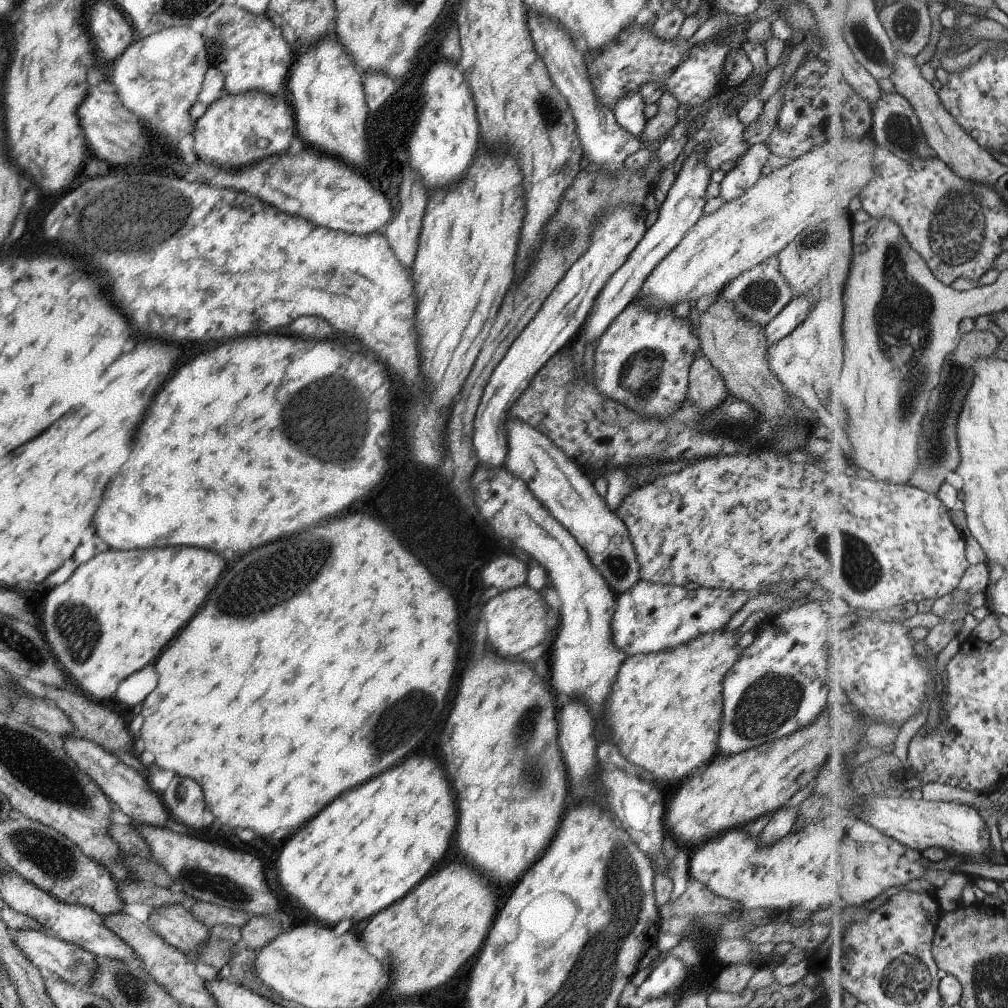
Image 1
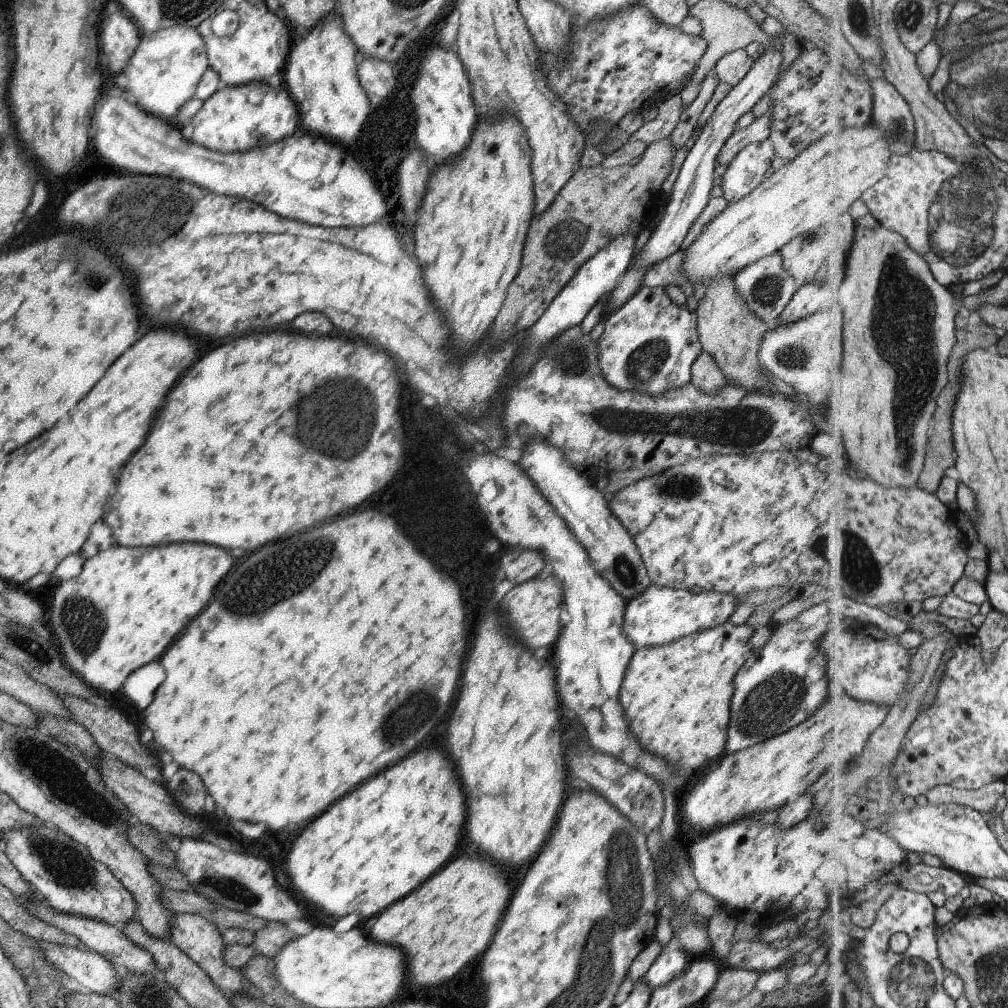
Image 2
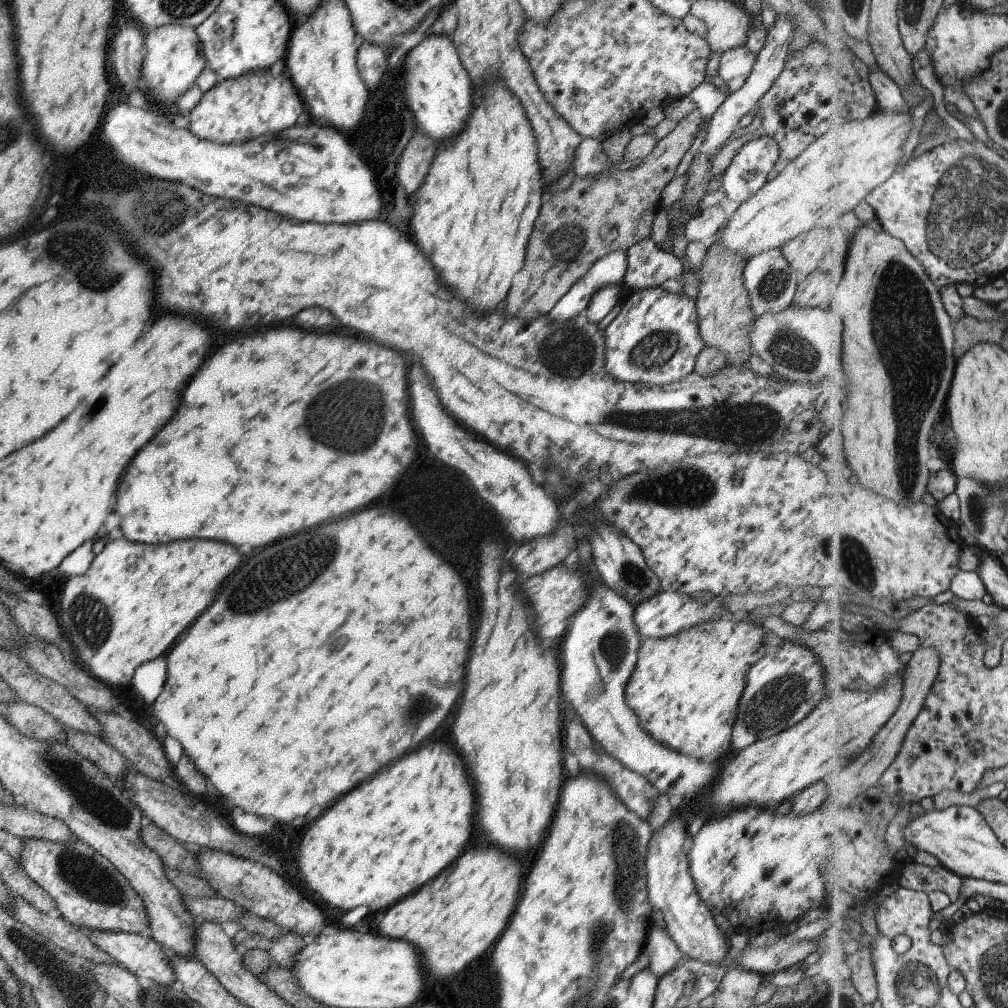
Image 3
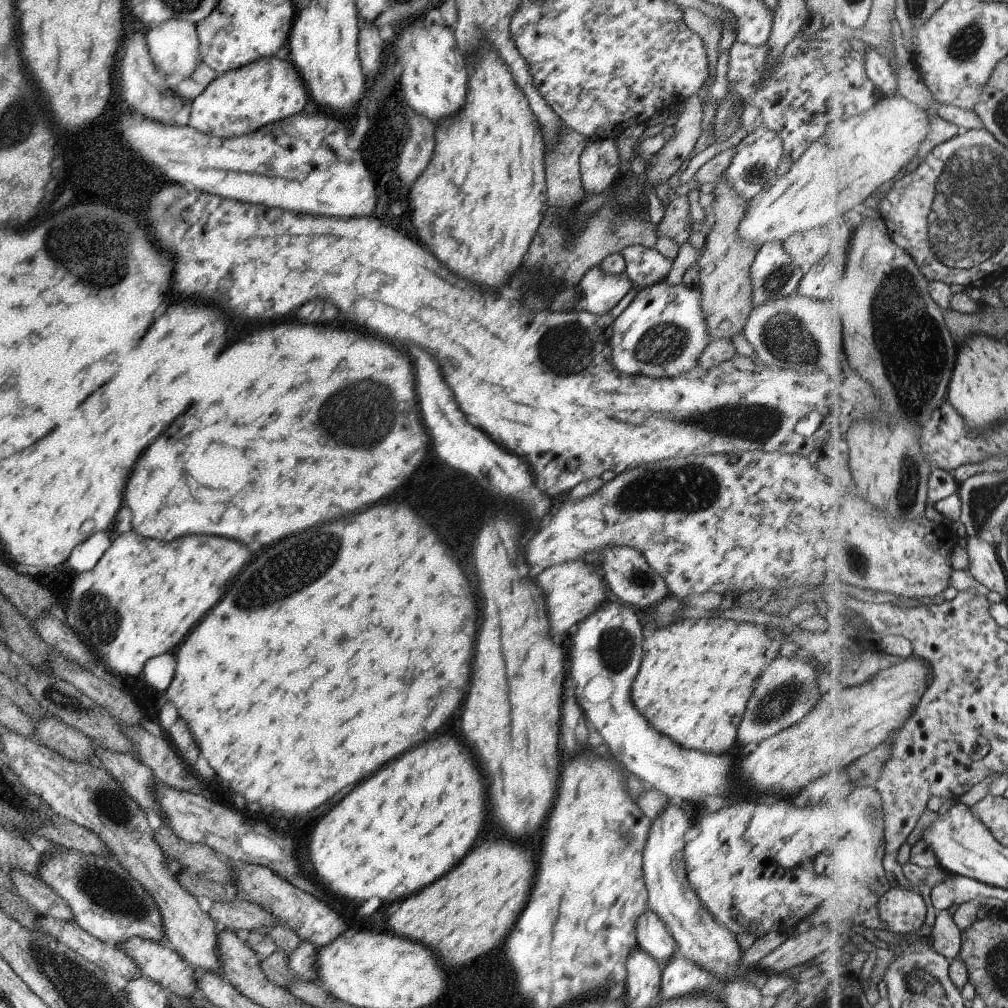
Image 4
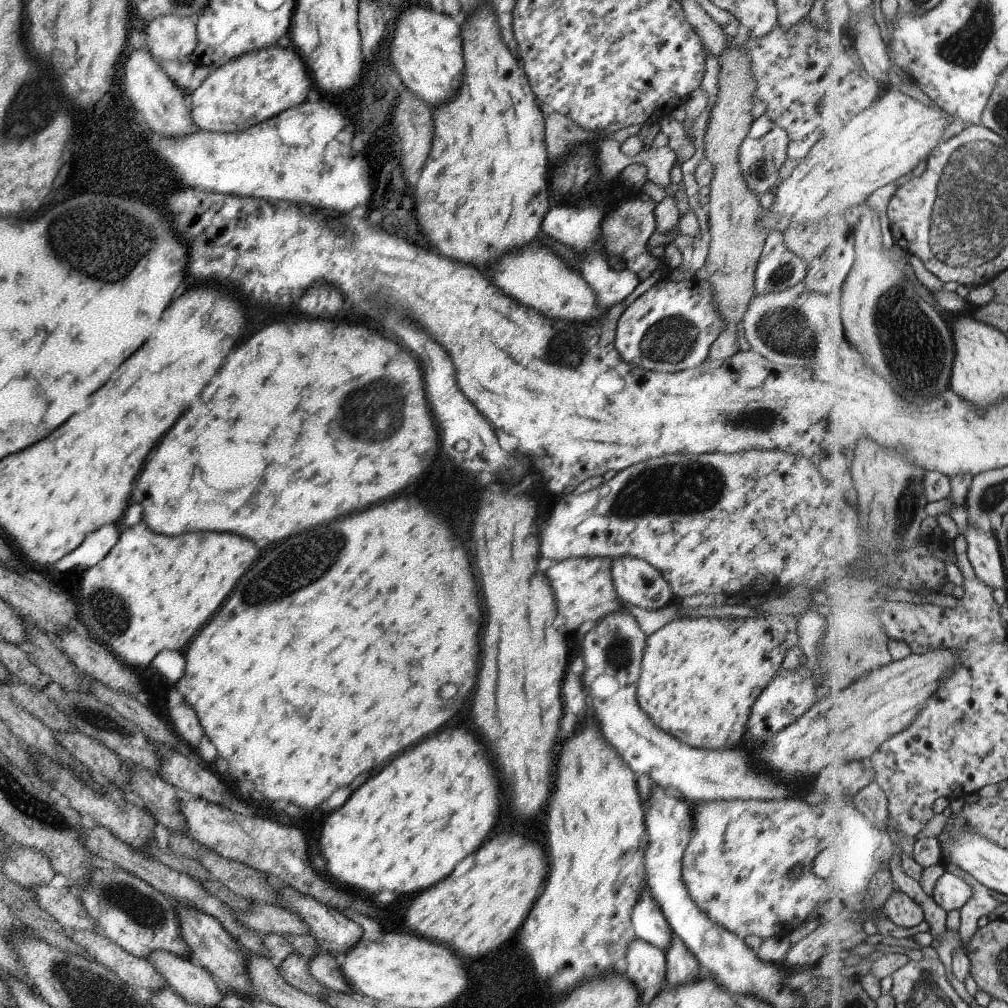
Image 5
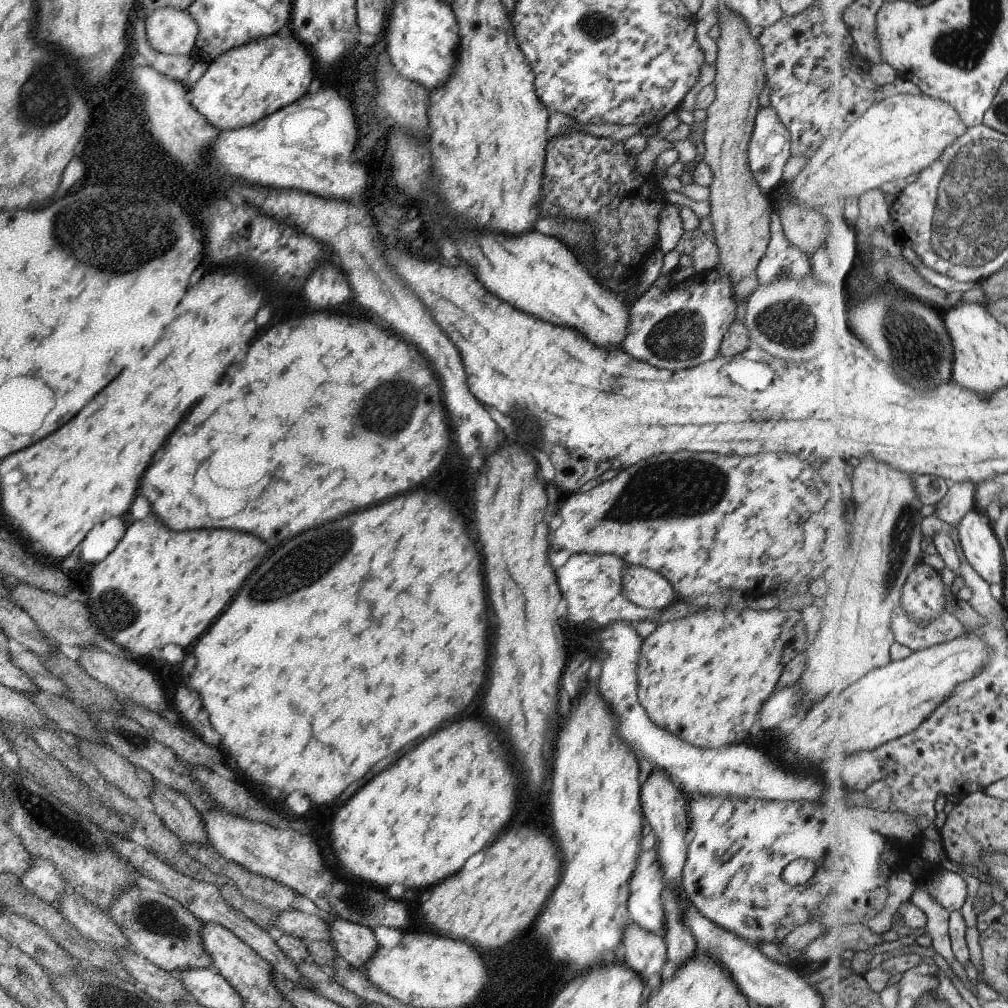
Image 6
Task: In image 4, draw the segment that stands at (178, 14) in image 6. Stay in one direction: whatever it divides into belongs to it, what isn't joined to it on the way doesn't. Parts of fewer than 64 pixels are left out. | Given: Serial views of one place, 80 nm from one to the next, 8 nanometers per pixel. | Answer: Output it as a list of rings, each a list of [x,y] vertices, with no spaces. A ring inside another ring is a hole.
[[[179,19],[149,26],[143,35],[153,64],[164,74],[189,77],[200,63],[196,26]]]

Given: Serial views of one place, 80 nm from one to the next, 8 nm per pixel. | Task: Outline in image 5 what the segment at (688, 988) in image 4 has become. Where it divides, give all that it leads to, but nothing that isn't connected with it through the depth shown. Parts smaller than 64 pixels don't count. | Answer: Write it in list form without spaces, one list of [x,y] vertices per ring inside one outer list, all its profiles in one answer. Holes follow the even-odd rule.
[[[671,932],[671,934],[672,937],[670,938],[668,949],[664,952],[664,956],[666,958],[666,969],[663,985],[665,987],[667,985],[680,985],[681,983],[686,983],[687,981],[701,978],[697,959],[690,954],[687,947],[683,944],[683,942],[681,942],[681,939],[678,939],[677,935],[673,935],[673,932]]]

